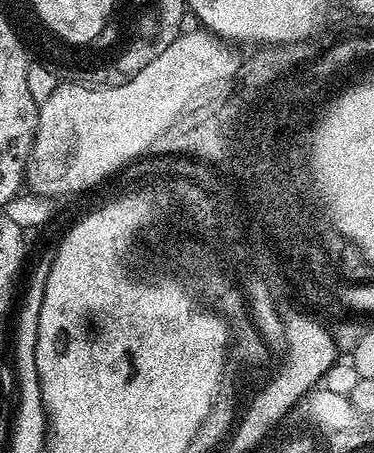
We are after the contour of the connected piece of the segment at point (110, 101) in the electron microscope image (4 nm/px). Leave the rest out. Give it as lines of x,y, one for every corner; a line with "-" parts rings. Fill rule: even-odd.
198,28
189,33
180,33
162,54
155,56
137,75
131,76
126,83
118,87
101,86
92,88
90,85
78,84
74,81
66,81
64,84
58,84
55,92
51,92
51,96
46,102
40,103
37,111
37,131
33,137
33,147
29,153
29,160
25,164
25,182
27,183
28,189
34,195
41,195
54,200
60,200
64,194
77,194
80,190
89,192
91,190
91,184
97,178
101,178
102,174
108,174
109,170
113,170
116,166
122,167
129,163
136,163
138,161
135,156
137,151
144,151
149,154
154,149
153,145
155,147
158,145
159,139
168,126
176,121
175,116
177,115
177,110
181,110
181,106
189,106
189,102
193,102
193,98
201,98
201,94
205,94
205,90
213,90
213,86
217,86
217,82
225,82
225,78
229,78
229,74
233,74
233,50
230,54
225,54
225,50
221,50
225,42
217,46
221,40
218,37
216,37
214,42
205,42
205,35
208,32
204,28

